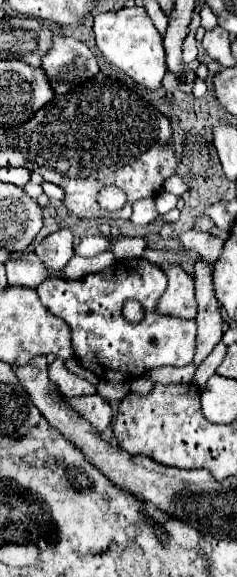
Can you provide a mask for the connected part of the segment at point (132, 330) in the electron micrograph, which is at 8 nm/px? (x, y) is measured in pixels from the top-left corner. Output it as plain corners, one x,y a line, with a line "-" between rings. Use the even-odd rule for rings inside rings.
142,258
118,260
104,272
86,274
82,280
50,278
36,290
42,304
54,316
60,316
70,324
78,362
100,378
124,382
128,378
138,378
156,366
186,366
194,358
196,322
156,312
158,298
162,298
166,290
166,274
156,264
-
126,300
138,300
146,310
140,322
128,322
122,316

